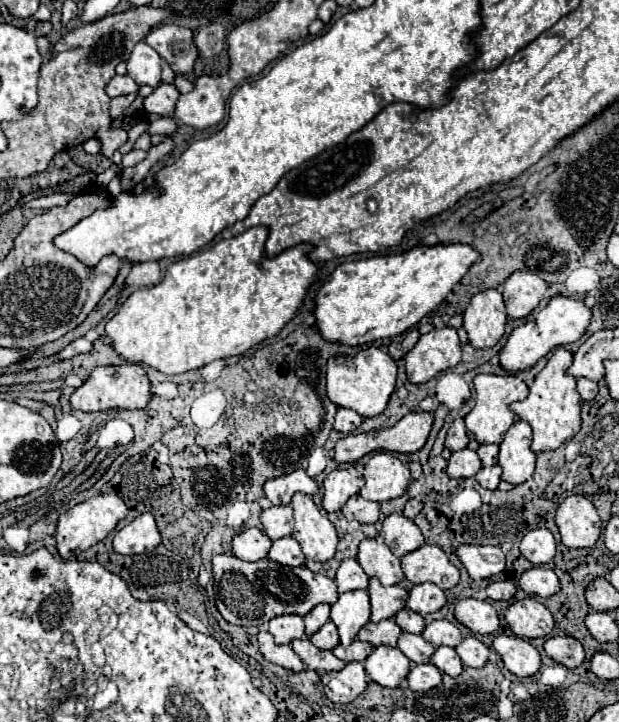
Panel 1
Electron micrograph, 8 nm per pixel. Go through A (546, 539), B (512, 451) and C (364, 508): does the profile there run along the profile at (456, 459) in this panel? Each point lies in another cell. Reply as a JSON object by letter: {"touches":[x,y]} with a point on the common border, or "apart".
{"A":"apart","B":"apart","C":"apart"}

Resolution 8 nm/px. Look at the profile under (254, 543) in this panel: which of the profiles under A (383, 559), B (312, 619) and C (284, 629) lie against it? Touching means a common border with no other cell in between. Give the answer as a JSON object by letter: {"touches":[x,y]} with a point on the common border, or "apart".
{"A":"apart","B":"apart","C":"apart"}

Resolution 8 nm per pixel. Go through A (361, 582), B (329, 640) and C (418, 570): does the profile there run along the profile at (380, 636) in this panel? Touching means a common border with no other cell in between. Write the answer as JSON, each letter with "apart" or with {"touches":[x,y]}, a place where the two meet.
{"A":"apart","B":"apart","C":"apart"}

